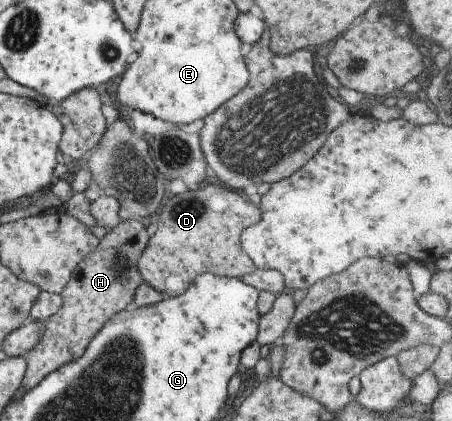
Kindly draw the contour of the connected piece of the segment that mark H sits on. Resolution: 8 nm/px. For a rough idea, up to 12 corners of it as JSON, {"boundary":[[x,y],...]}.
{"boundary":[[121,220],[60,291],[19,394],[132,306],[145,227]]}

